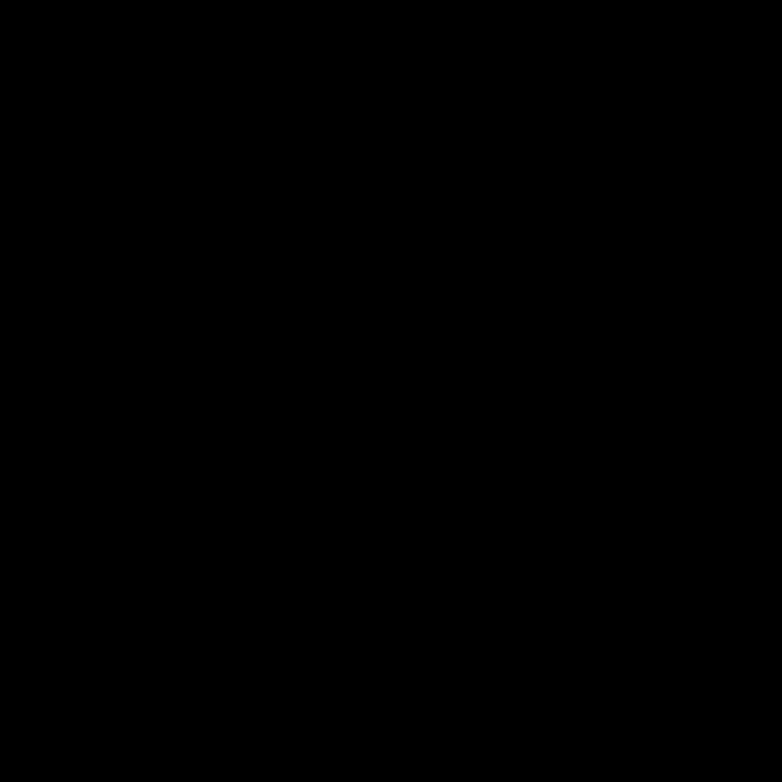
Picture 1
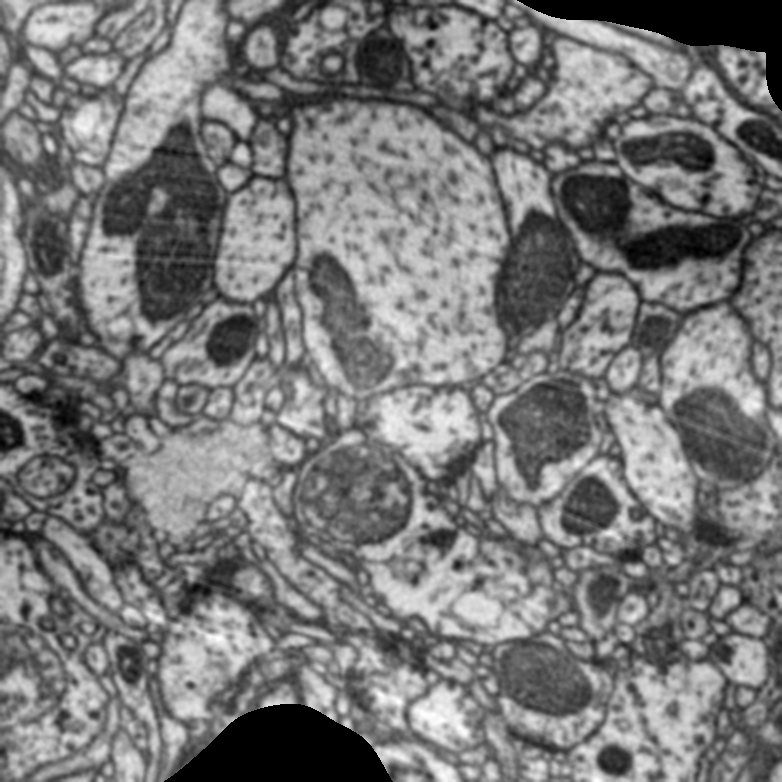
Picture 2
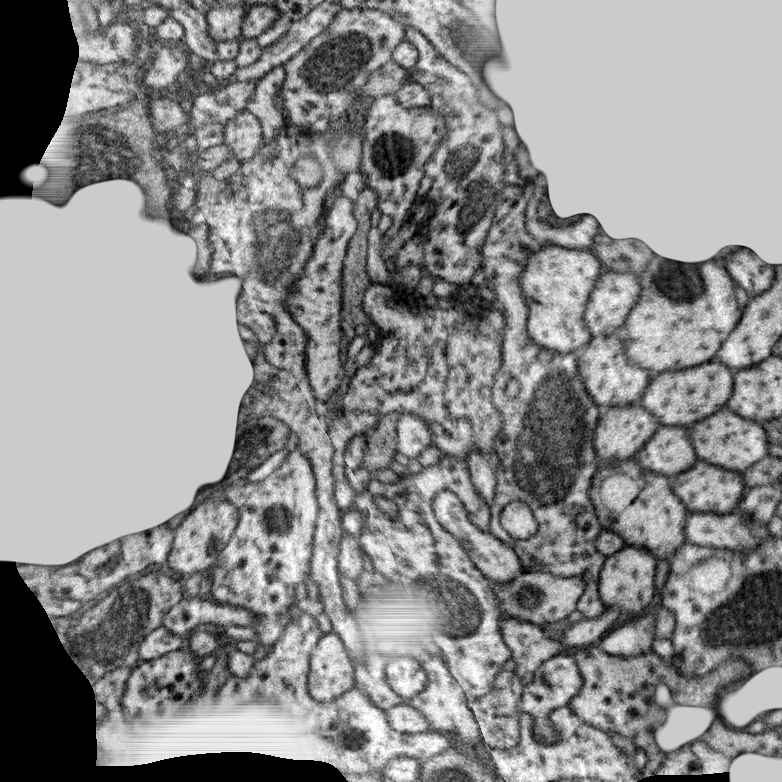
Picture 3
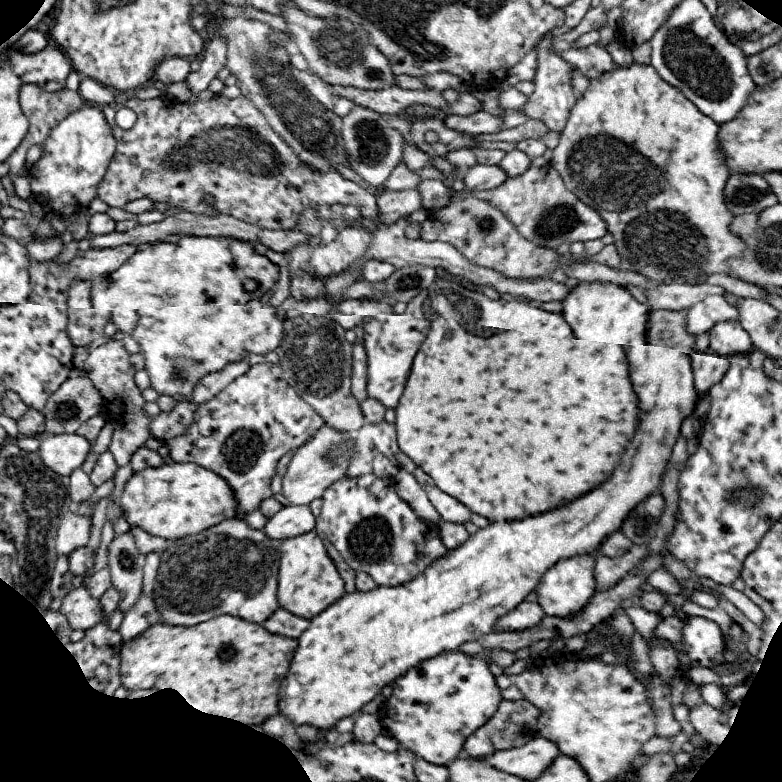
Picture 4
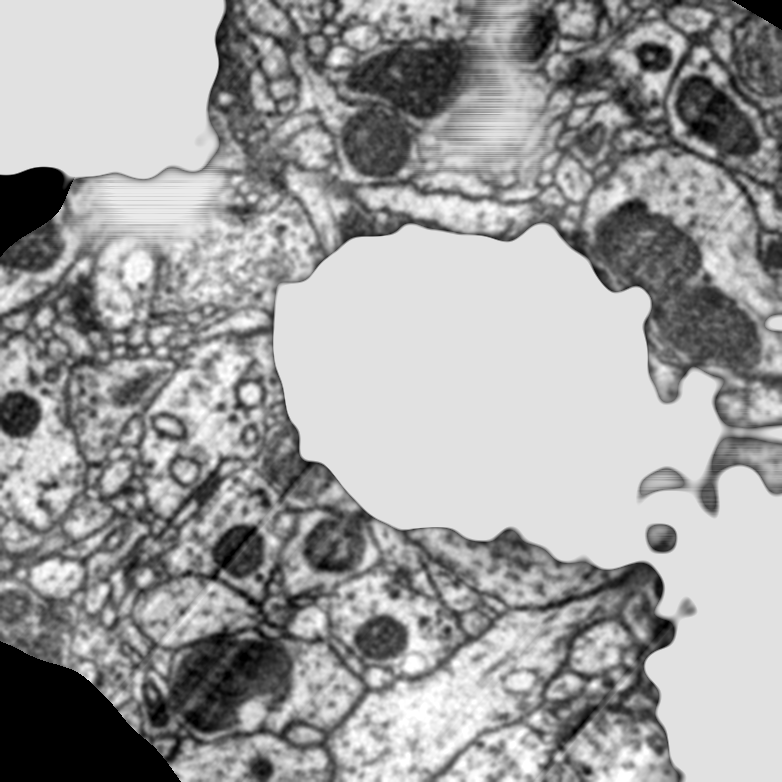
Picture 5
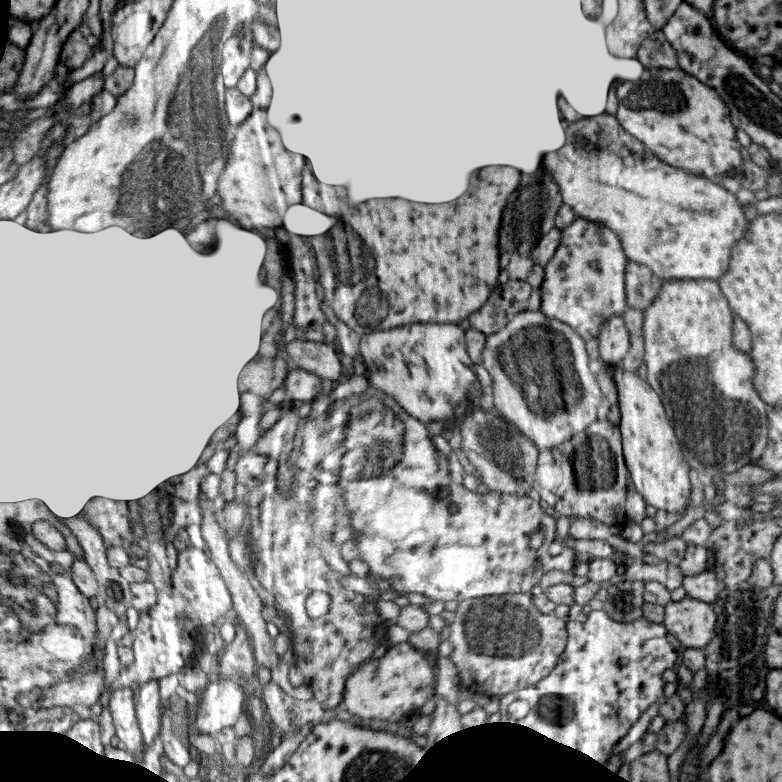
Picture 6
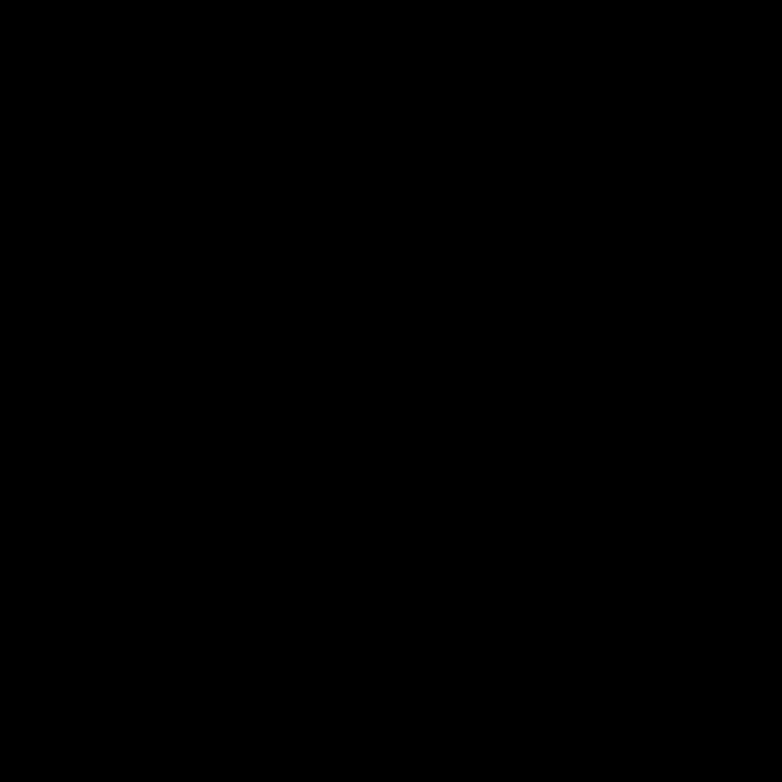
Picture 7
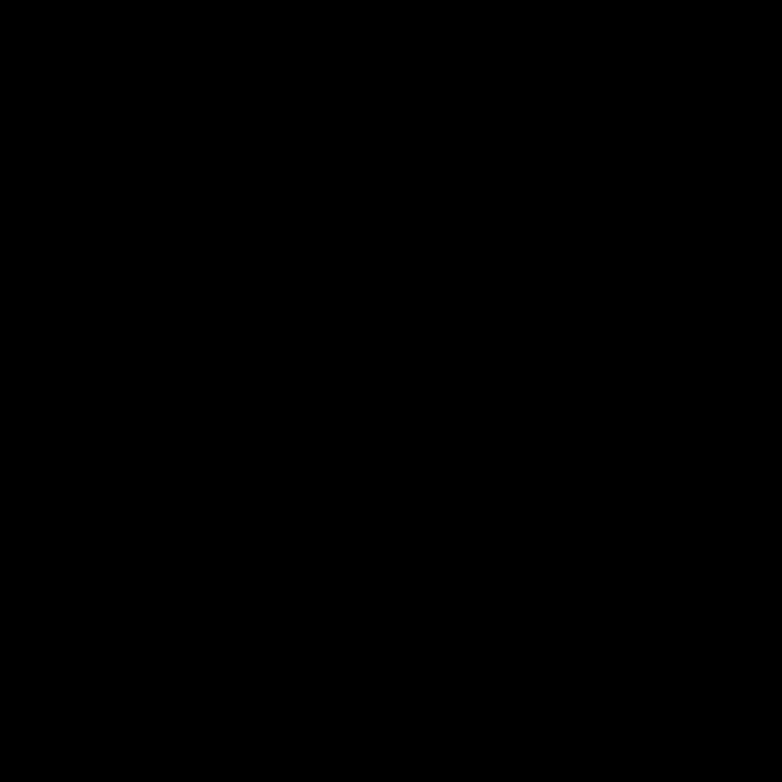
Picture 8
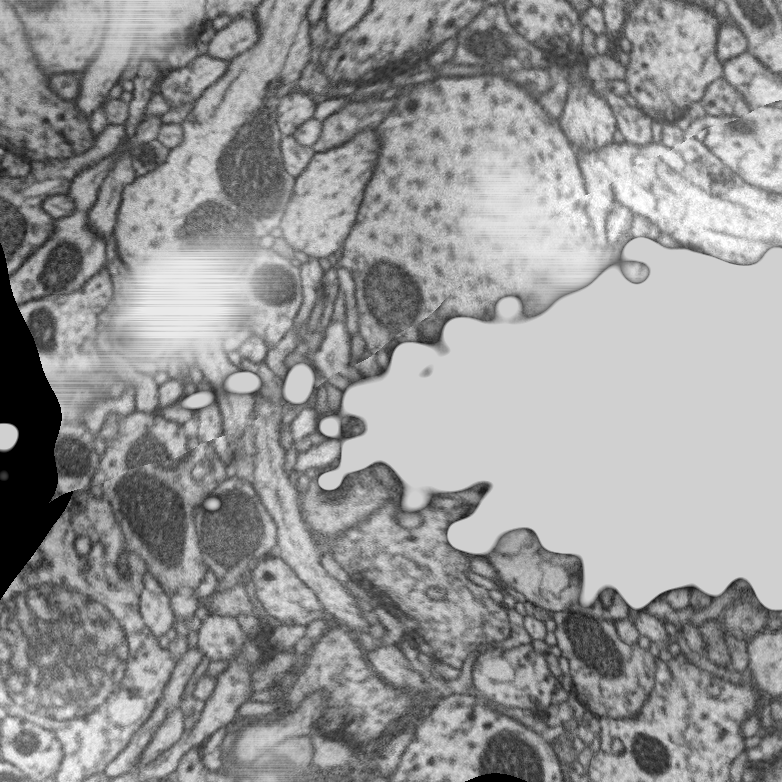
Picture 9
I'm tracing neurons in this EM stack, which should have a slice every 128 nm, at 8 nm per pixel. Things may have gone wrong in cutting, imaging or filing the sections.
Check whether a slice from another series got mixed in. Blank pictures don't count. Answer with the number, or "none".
3

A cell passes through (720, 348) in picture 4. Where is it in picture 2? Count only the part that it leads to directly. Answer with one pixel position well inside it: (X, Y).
(220, 140)

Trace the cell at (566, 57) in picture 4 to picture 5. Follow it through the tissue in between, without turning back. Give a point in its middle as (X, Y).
(633, 138)

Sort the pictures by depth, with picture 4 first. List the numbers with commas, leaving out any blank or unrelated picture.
4, 5, 9, 6, 2

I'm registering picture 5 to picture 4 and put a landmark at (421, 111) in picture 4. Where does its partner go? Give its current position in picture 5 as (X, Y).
(447, 194)

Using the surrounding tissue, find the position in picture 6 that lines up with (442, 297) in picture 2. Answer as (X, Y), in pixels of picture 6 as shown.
(437, 231)

